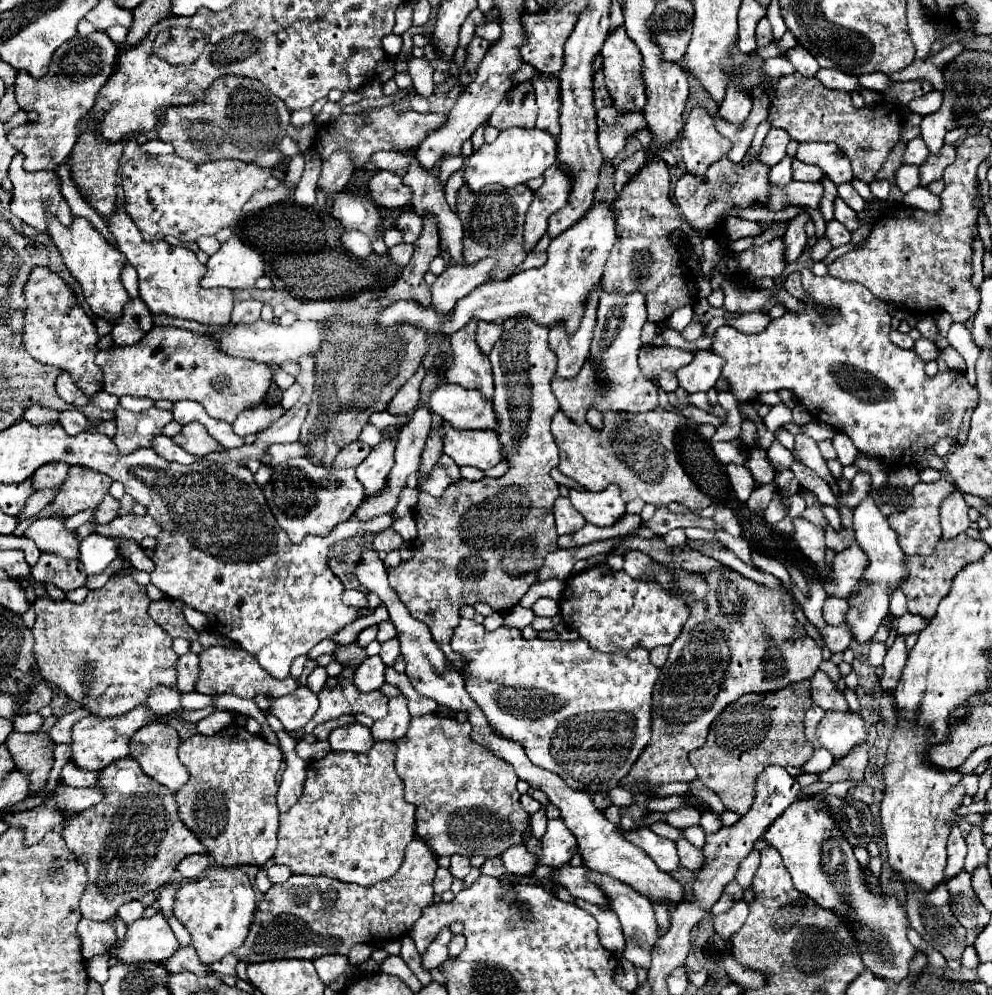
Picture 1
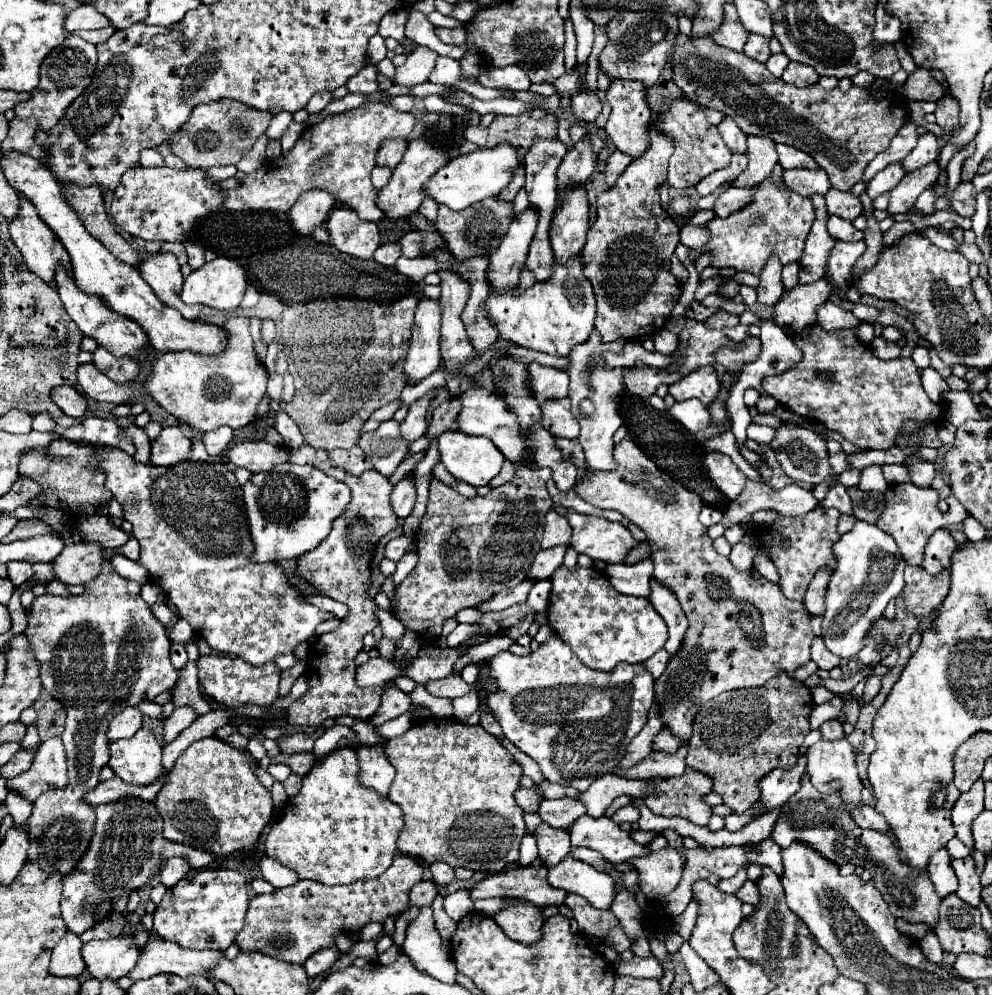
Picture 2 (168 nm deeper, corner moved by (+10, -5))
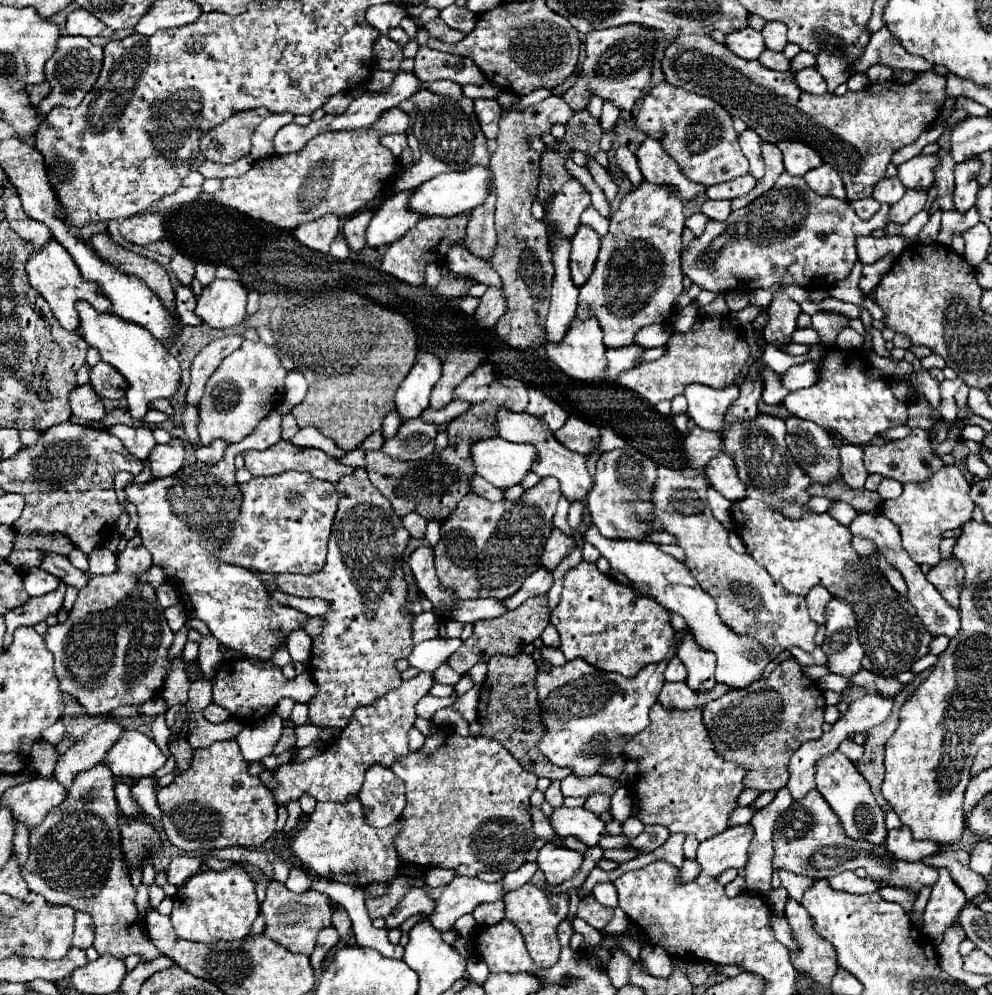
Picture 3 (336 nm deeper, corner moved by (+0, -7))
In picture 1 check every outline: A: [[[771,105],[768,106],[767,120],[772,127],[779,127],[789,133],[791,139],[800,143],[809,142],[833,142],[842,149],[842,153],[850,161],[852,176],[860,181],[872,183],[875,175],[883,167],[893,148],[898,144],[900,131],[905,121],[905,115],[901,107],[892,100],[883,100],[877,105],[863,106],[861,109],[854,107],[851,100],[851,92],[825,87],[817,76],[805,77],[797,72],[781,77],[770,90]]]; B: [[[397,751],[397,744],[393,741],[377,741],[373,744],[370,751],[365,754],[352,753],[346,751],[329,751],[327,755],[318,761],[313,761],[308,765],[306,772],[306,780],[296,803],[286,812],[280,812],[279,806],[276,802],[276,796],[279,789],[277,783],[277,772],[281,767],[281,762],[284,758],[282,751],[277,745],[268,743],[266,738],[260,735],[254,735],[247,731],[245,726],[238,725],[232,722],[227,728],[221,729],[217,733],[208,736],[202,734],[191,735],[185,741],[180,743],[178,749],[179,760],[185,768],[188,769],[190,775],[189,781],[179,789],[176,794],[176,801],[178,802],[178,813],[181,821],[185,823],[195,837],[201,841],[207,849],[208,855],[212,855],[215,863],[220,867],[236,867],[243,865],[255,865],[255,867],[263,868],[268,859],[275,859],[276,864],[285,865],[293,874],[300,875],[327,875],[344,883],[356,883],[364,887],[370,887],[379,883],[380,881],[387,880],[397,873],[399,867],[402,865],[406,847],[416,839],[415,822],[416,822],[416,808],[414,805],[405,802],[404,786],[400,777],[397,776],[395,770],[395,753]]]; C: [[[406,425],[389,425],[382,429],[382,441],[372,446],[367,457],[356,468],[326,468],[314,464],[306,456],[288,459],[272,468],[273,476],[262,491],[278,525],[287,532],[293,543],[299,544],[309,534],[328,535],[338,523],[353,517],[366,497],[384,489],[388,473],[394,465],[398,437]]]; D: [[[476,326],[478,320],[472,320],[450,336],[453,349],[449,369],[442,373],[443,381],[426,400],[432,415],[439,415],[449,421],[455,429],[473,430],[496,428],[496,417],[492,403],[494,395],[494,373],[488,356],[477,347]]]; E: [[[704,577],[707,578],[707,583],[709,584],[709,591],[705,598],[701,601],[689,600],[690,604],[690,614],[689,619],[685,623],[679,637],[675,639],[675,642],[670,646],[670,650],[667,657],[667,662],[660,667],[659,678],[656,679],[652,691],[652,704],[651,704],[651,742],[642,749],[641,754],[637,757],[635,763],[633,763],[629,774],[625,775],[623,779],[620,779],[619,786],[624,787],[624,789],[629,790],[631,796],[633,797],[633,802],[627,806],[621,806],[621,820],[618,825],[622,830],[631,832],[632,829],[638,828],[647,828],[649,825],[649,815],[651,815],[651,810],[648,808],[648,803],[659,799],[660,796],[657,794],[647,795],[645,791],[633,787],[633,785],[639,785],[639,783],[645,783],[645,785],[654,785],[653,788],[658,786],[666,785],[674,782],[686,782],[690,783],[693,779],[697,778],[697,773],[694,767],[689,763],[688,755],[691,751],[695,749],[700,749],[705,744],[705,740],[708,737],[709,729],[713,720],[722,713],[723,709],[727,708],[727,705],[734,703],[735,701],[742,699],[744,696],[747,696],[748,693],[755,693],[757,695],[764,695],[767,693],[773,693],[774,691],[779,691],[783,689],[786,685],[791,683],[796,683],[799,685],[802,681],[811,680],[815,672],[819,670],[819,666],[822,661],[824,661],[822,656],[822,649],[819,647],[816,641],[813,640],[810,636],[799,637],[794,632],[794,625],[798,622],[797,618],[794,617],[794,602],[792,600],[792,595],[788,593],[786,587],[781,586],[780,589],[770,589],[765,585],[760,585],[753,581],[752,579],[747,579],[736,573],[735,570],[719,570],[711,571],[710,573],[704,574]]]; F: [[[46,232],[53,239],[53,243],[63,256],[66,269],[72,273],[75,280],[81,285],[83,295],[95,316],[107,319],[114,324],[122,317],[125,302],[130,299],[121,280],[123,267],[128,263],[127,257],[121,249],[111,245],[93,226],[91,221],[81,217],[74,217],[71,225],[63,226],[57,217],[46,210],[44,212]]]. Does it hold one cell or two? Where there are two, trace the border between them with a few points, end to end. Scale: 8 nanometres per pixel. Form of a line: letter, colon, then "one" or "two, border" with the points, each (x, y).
A: one
B: two, border (280, 812), (276, 834), (277, 842), (272, 857)
C: two, border (356, 468), (355, 476), (362, 485), (366, 496)
D: two, border (444, 380), (459, 384), (467, 389), (475, 389), (491, 401)
E: one
F: one

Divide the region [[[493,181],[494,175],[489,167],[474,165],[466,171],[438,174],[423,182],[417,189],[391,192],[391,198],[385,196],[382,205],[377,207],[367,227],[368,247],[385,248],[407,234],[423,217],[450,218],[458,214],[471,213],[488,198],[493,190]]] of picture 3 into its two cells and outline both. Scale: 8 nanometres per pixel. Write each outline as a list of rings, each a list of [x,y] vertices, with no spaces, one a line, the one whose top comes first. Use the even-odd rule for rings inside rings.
[[[474,165],[466,171],[449,172],[431,177],[414,189],[408,199],[408,209],[424,217],[455,217],[471,213],[481,206],[493,190],[494,175],[489,167]]]
[[[409,189],[400,192],[391,192],[391,198],[385,196],[380,207],[374,212],[374,217],[366,231],[368,247],[383,249],[396,242],[411,228],[416,226],[423,215],[418,215],[408,209],[408,199],[414,192]]]

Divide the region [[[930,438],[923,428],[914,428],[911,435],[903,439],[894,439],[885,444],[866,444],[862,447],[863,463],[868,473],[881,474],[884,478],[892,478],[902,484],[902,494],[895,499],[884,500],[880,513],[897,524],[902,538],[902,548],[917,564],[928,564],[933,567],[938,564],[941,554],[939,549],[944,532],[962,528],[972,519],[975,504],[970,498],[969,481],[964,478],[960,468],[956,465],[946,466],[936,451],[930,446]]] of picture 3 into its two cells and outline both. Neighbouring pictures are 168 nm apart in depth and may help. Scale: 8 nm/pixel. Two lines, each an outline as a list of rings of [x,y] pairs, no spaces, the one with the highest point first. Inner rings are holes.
[[[914,428],[911,435],[903,439],[894,439],[885,444],[866,444],[862,447],[863,463],[868,473],[881,474],[884,478],[892,478],[902,485],[908,482],[922,483],[932,478],[935,472],[946,466],[936,451],[930,446],[930,438],[923,428]]]
[[[956,465],[943,466],[926,482],[908,482],[902,485],[902,494],[895,499],[884,500],[880,513],[897,524],[902,538],[902,548],[917,564],[938,564],[939,549],[944,532],[962,528],[972,519],[975,504],[970,498],[969,481]]]

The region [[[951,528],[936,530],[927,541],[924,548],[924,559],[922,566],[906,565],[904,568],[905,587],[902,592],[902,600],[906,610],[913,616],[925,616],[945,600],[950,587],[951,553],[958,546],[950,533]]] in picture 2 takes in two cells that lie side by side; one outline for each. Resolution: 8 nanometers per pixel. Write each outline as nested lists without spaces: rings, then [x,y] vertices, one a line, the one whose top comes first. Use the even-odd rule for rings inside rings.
[[[951,528],[936,530],[925,545],[922,569],[930,576],[938,577],[950,571],[951,553],[958,546],[950,531]]]
[[[906,565],[904,582],[902,600],[906,610],[913,616],[925,616],[945,600],[950,587],[950,571],[934,577],[925,573],[922,566]]]

